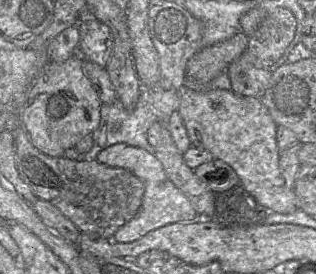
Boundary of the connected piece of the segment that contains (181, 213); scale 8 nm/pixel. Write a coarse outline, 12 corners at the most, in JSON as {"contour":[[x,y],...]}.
{"contour":[[119,143],[96,160],[144,183],[138,213],[113,235],[133,242],[199,217],[155,154]]}

